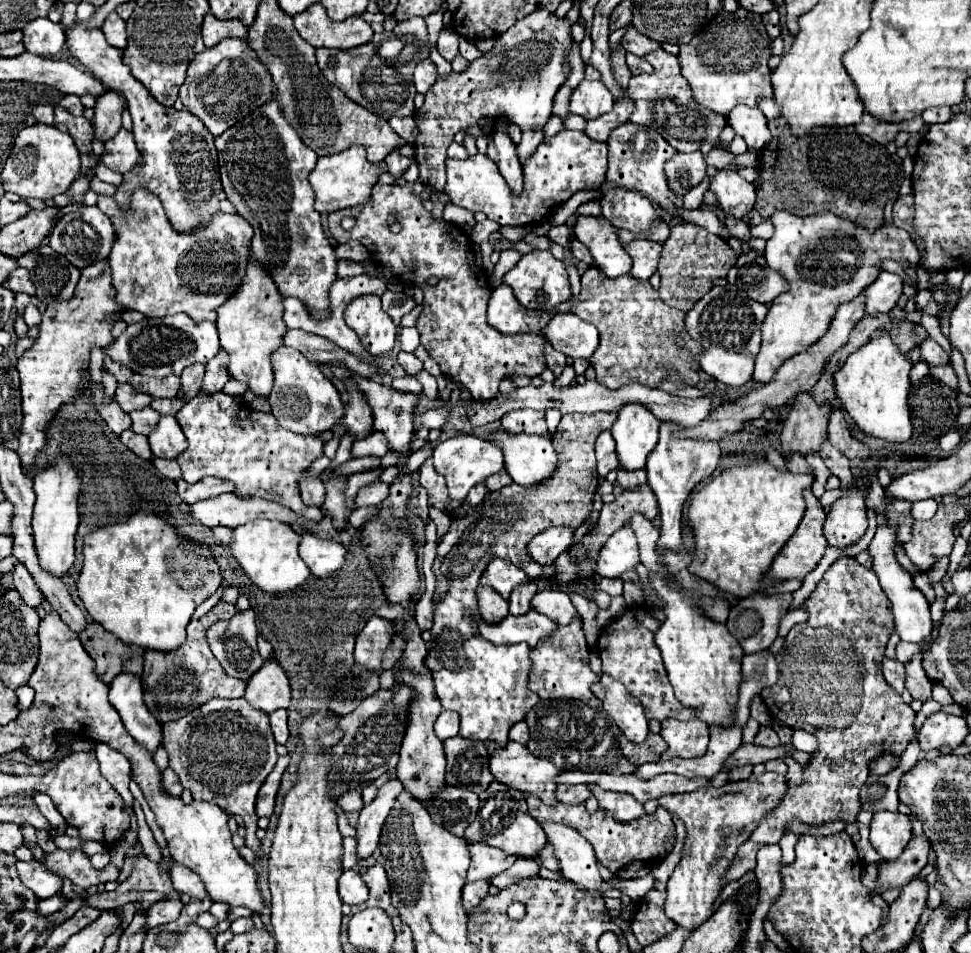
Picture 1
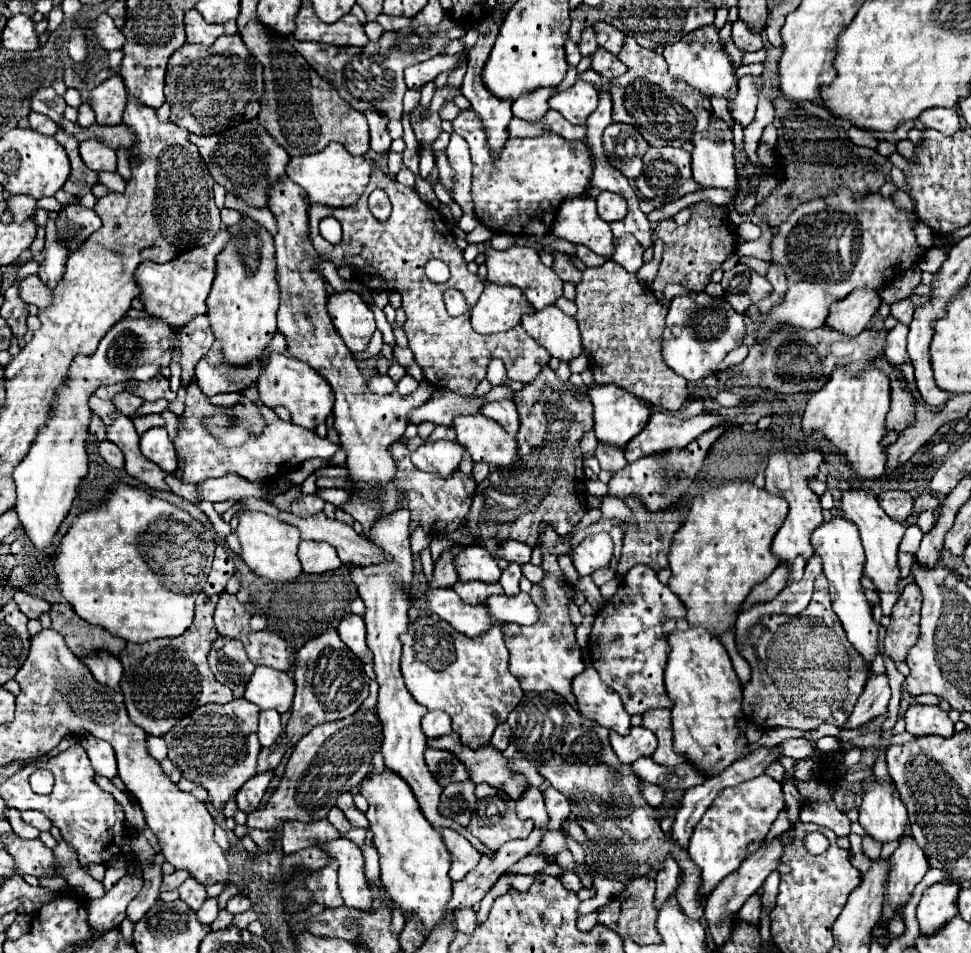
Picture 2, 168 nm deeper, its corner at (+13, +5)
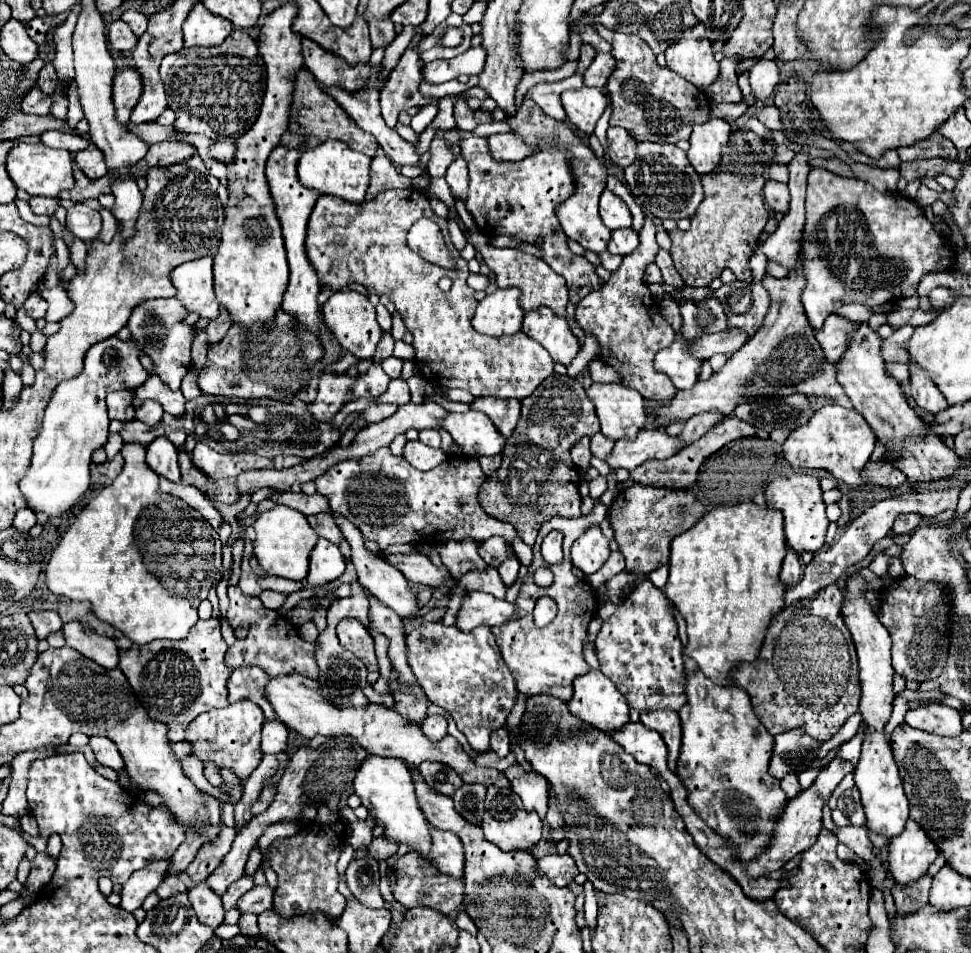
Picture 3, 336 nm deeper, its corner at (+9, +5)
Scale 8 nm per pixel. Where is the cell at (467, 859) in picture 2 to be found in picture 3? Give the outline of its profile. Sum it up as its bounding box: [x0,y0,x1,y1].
[428,828,464,876]

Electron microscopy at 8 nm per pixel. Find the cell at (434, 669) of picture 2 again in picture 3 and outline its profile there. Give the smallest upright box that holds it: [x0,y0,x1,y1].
[406,622,518,752]

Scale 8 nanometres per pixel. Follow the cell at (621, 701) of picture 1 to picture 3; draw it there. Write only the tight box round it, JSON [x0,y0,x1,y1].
[568,670,630,732]

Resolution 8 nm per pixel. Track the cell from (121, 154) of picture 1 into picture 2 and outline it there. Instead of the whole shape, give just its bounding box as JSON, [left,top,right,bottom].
[80,138,116,172]

